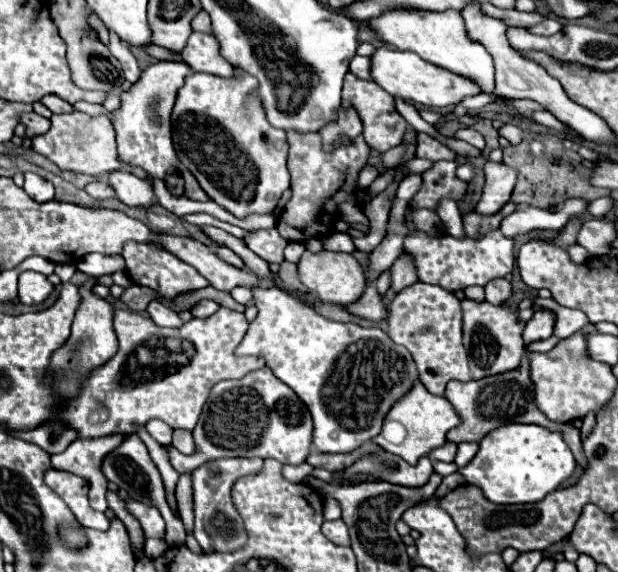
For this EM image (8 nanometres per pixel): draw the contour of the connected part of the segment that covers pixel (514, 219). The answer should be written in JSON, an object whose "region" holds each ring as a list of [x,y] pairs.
{"region":[[[580,198],[568,199],[563,206],[563,209],[550,213],[544,209],[518,209],[512,215],[504,217],[500,223],[500,231],[506,237],[516,237],[522,233],[530,233],[534,229],[554,229],[560,231],[564,227],[564,223],[568,223],[568,219],[575,213],[581,214],[587,212],[589,201]]]}

